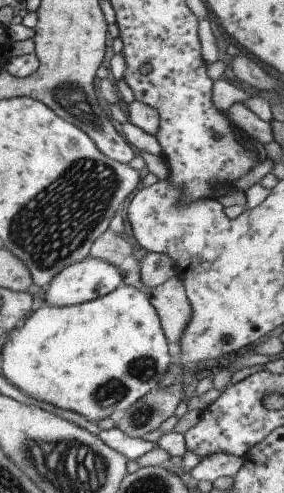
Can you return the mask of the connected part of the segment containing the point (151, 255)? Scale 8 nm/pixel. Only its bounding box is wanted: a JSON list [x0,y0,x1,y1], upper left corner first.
[139,251,175,296]

